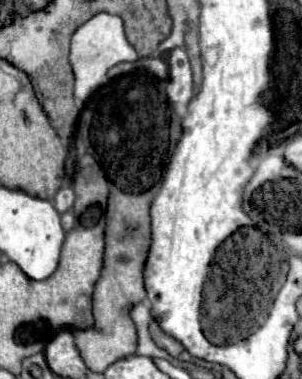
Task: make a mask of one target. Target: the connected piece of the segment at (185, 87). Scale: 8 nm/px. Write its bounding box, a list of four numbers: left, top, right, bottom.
[167,48,193,104]

